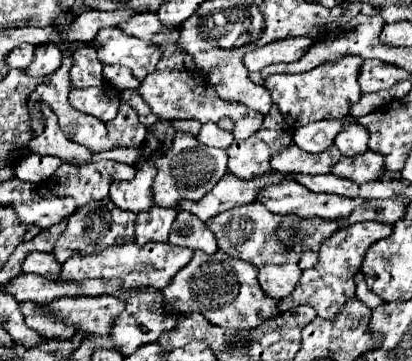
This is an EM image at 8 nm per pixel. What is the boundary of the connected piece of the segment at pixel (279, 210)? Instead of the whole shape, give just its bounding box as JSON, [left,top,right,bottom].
[255,180,365,220]

